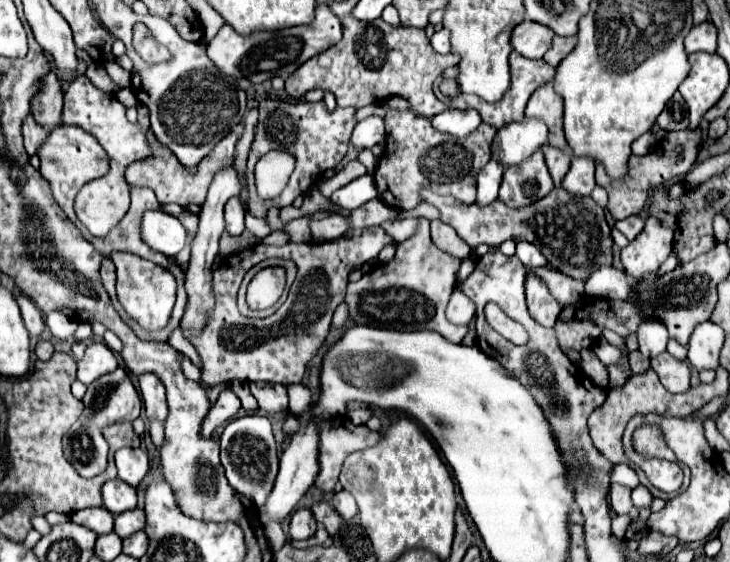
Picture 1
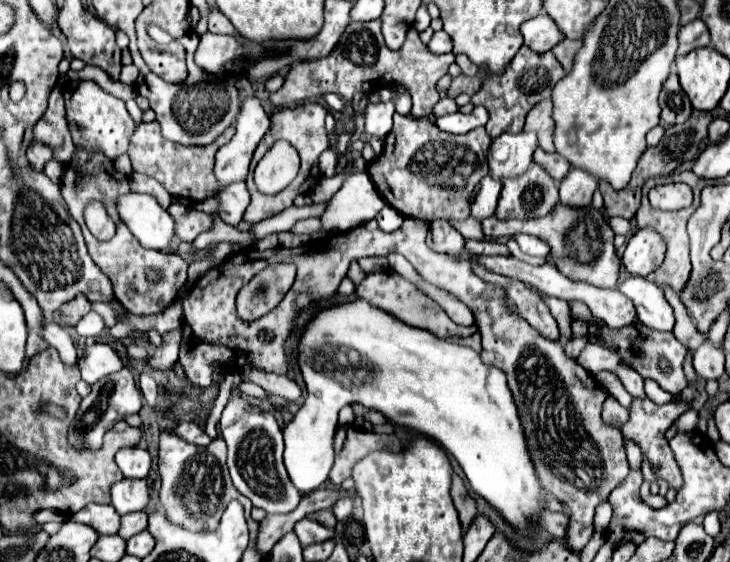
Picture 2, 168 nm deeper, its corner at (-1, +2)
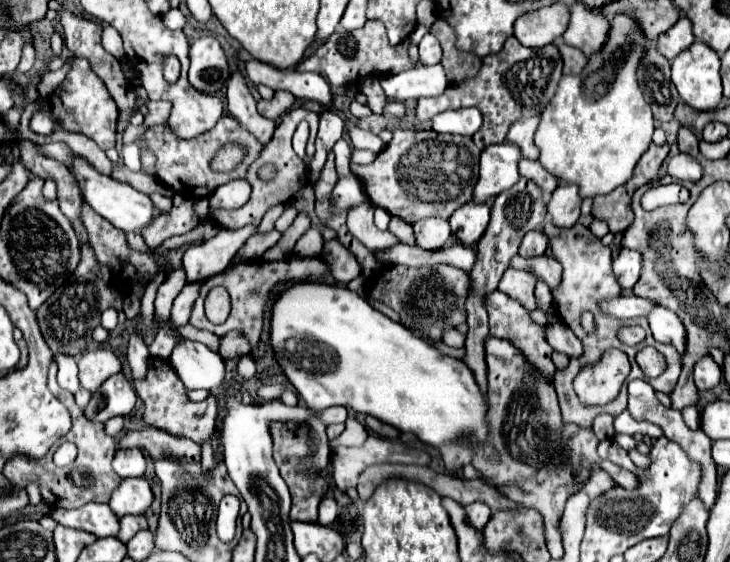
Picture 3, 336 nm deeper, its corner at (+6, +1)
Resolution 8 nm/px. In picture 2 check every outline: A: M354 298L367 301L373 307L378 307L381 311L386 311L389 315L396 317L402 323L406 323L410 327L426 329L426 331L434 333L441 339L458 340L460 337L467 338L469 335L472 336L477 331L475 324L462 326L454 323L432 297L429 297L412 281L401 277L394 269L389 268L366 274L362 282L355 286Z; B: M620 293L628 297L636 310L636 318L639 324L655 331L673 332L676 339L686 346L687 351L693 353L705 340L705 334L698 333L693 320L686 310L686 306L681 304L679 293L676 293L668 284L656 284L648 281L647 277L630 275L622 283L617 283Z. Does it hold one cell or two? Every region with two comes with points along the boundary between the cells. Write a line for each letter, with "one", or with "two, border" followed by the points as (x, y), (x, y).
A: one
B: two, border (659, 286), (673, 312), (673, 331)

